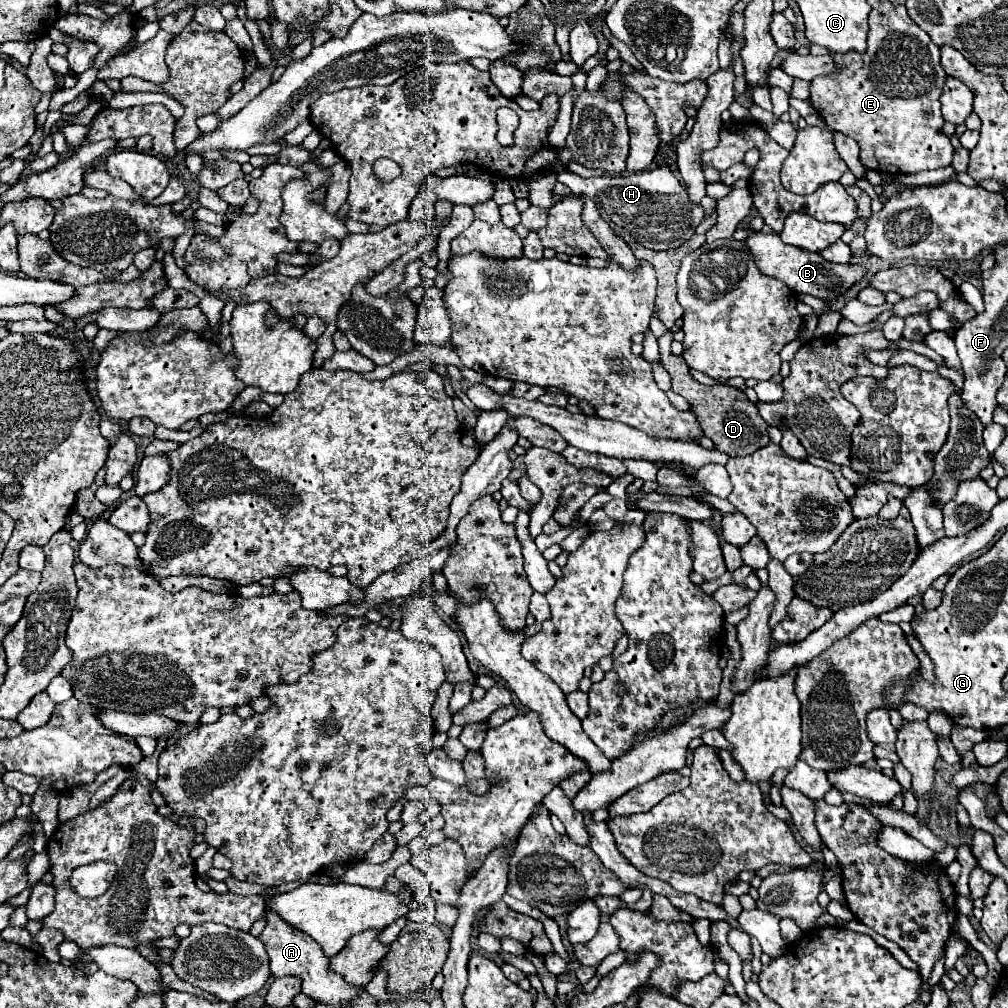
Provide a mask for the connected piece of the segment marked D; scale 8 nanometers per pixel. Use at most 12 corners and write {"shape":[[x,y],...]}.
{"shape":[[660,340],[672,392],[684,396],[702,434],[728,456],[770,442],[768,424],[742,390],[704,386]]}

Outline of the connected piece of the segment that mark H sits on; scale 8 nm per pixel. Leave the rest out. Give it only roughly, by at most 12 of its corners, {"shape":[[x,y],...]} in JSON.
{"shape":[[668,166],[556,176],[626,244],[678,248],[704,208]]}

